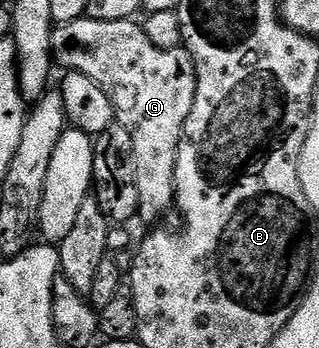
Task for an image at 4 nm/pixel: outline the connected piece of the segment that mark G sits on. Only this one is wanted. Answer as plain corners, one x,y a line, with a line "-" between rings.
87,16
52,31
52,56
57,67
85,74
106,92
116,110
115,121
130,132
134,168
138,172
139,221
156,222
176,200
176,157
182,128
196,95
196,62
190,52
163,50
150,44
139,21
94,20

